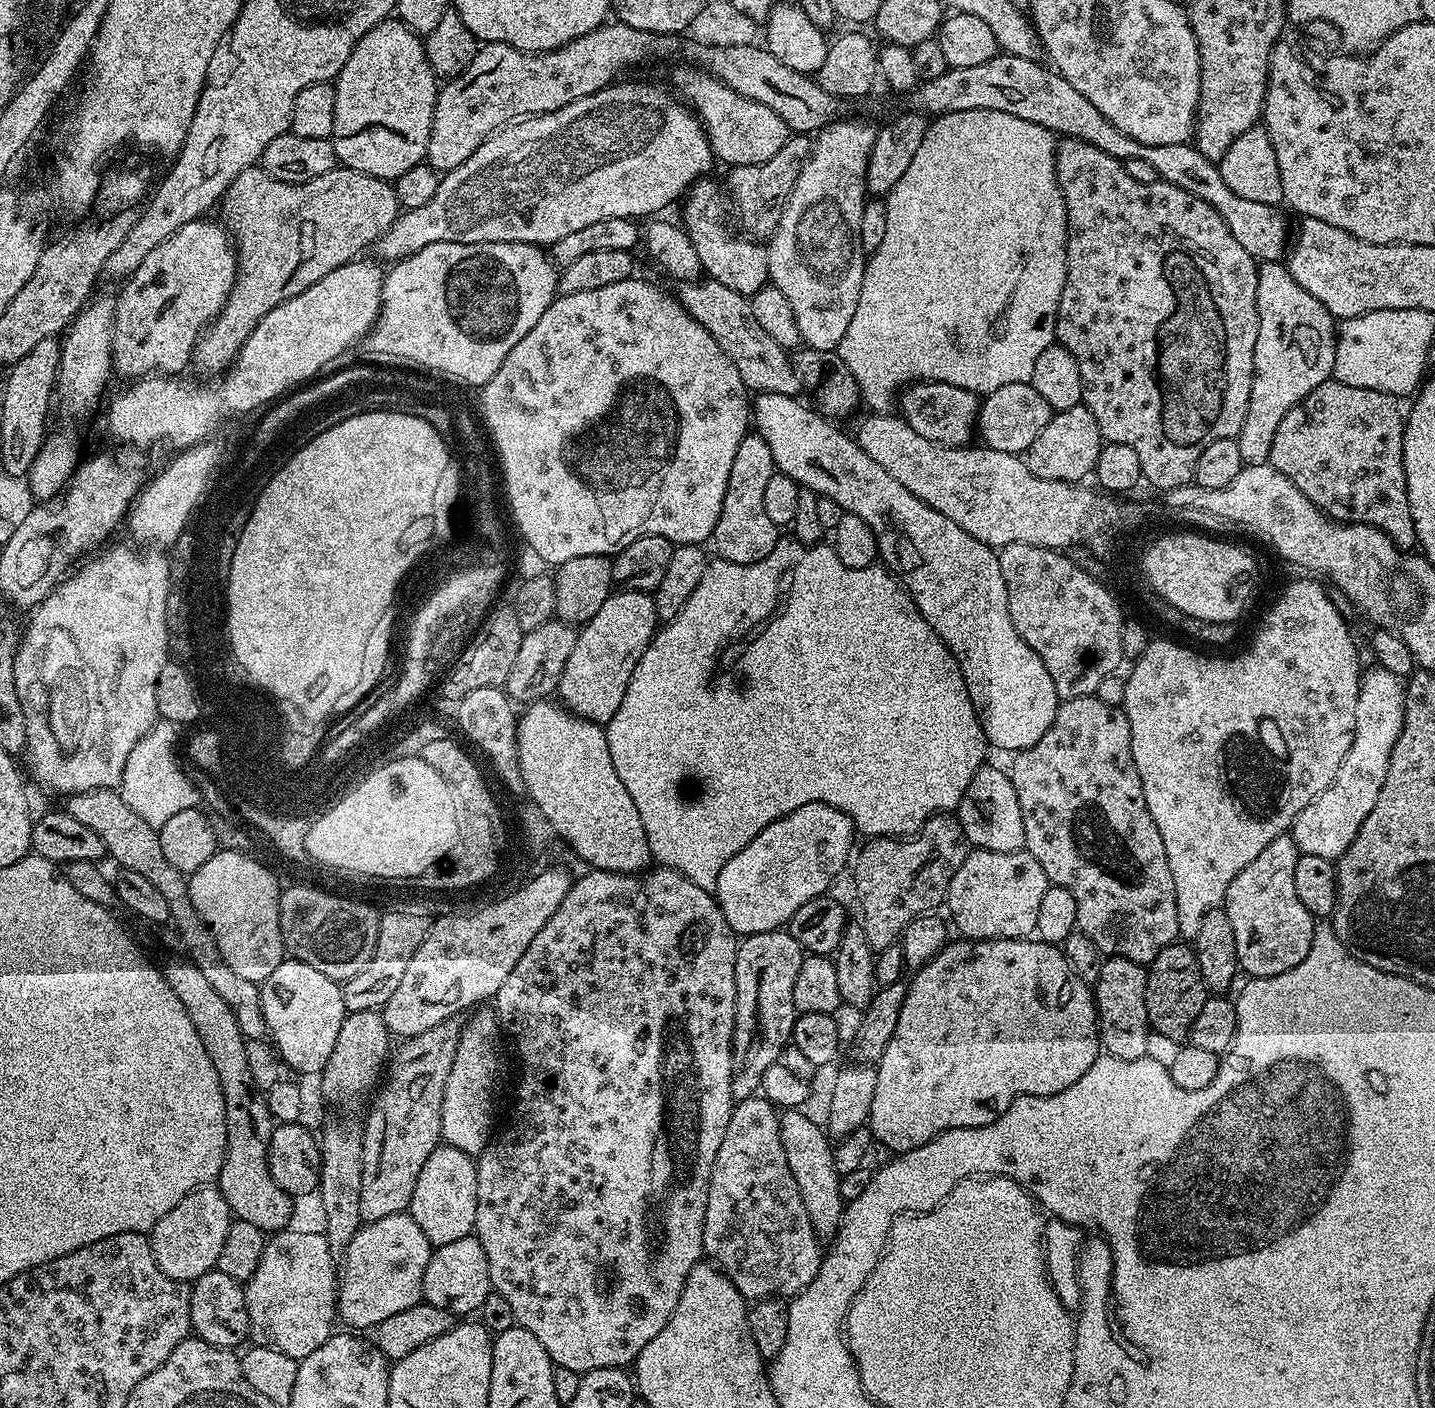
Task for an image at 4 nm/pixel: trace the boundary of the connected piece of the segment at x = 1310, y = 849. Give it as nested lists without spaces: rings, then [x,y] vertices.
[[[1375,666],[1370,667],[1360,677],[1358,710],[1354,738],[1334,782],[1298,818],[1292,823],[1290,835],[1297,850],[1306,856],[1317,856],[1330,861],[1339,860],[1341,854],[1354,842],[1366,814],[1374,810],[1378,794],[1386,782],[1386,770],[1390,766],[1390,754],[1394,742],[1404,725],[1404,684],[1401,677],[1390,674],[1390,670]]]

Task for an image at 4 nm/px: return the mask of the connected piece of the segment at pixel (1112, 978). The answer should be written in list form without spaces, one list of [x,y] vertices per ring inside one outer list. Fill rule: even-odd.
[[[1121,956],[1107,957],[1094,985],[1096,1021],[1100,1023],[1100,1042],[1103,1051],[1119,1060],[1137,1060],[1149,1055],[1148,1036],[1150,1025],[1146,1014],[1146,982],[1148,970],[1145,965],[1130,962]]]

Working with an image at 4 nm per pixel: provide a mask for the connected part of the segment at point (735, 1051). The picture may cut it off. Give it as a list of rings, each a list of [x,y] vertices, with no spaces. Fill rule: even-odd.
[[[787,930],[763,932],[743,937],[736,945],[734,986],[736,987],[736,1025],[732,1035],[732,1099],[739,1102],[757,1095],[766,1066],[777,1063],[784,1049],[789,1047],[794,1022],[798,1015],[794,1006],[794,981],[806,953],[803,946]]]

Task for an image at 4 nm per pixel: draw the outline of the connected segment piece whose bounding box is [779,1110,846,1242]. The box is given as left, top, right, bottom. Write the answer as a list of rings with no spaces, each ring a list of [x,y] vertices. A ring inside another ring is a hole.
[[[784,1110],[779,1113],[782,1150],[786,1150],[786,1162],[794,1182],[798,1182],[798,1194],[802,1194],[802,1206],[810,1214],[821,1241],[828,1242],[835,1237],[846,1201],[840,1197],[840,1175],[834,1170],[834,1144],[827,1131],[820,1128],[807,1116],[804,1110]]]

